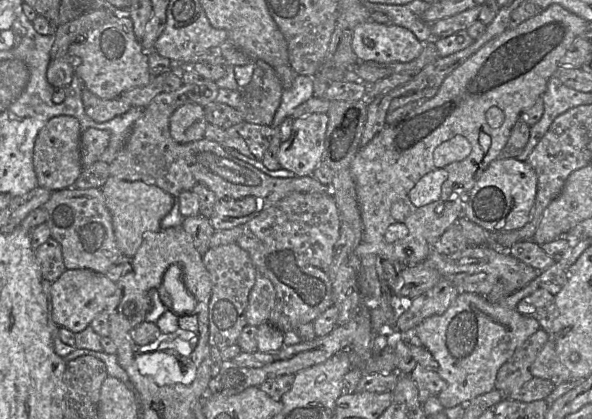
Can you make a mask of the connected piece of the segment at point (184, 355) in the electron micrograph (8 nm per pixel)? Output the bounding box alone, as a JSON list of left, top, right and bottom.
[137,328,195,367]

